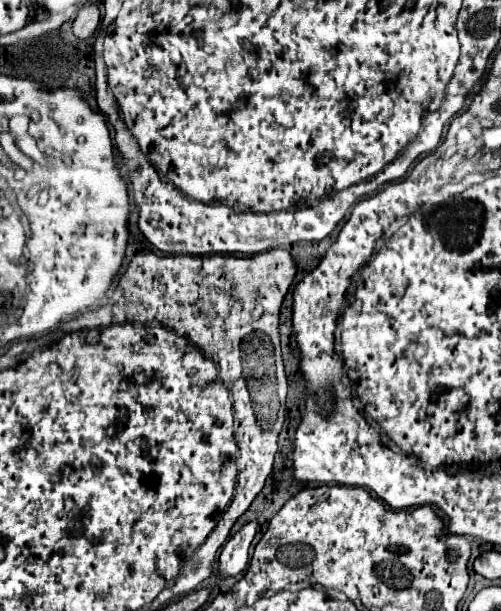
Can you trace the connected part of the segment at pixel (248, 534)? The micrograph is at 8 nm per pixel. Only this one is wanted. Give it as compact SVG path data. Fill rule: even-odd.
M248 521L230 537L230 541L224 545L220 553L220 577L232 577L246 569L248 549L256 535L256 529L258 529L258 523Z

